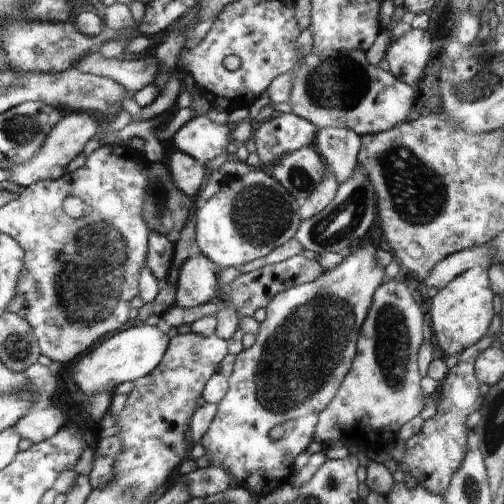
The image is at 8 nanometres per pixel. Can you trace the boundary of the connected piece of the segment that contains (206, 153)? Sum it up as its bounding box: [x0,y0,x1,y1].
[173,114,231,164]

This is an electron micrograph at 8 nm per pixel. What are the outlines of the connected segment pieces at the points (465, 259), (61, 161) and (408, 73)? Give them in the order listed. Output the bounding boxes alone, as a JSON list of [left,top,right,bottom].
[[425,246,490,288],[8,111,98,187],[385,29,438,86]]

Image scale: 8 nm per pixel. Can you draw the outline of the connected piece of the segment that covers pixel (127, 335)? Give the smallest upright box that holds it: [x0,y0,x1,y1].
[68,324,169,396]

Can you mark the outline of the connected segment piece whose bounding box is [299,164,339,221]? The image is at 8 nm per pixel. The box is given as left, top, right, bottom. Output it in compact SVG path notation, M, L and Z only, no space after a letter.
M326 164L325 173L321 176L320 184L312 191L312 194L300 205L299 217L301 221L312 218L315 214L322 212L336 196L339 182L331 167Z

